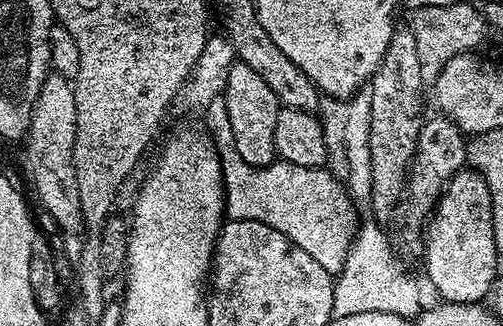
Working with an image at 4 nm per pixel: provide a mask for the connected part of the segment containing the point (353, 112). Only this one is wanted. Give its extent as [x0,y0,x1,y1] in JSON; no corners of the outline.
[317,85,373,208]

